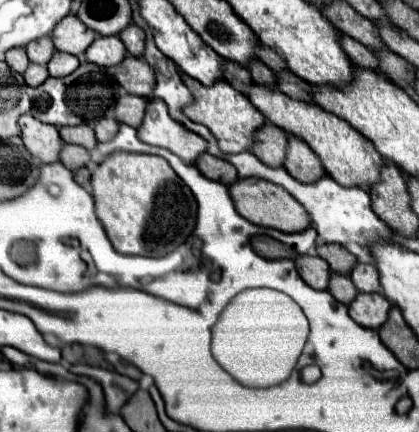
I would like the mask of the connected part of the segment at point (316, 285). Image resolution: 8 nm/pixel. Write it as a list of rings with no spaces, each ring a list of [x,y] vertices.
[[[298,255],[294,259],[296,271],[300,277],[312,287],[312,289],[326,289],[328,287],[328,277],[330,277],[330,267],[324,259],[312,257],[312,255]]]

